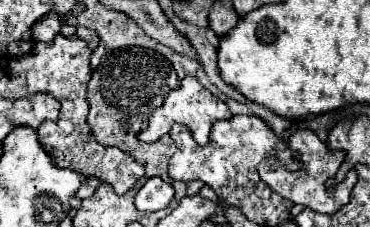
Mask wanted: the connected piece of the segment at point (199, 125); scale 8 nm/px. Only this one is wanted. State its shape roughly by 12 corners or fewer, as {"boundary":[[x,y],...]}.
{"boundary":[[195,77],[167,95],[137,137],[159,141],[181,123],[199,145],[229,107]]}

